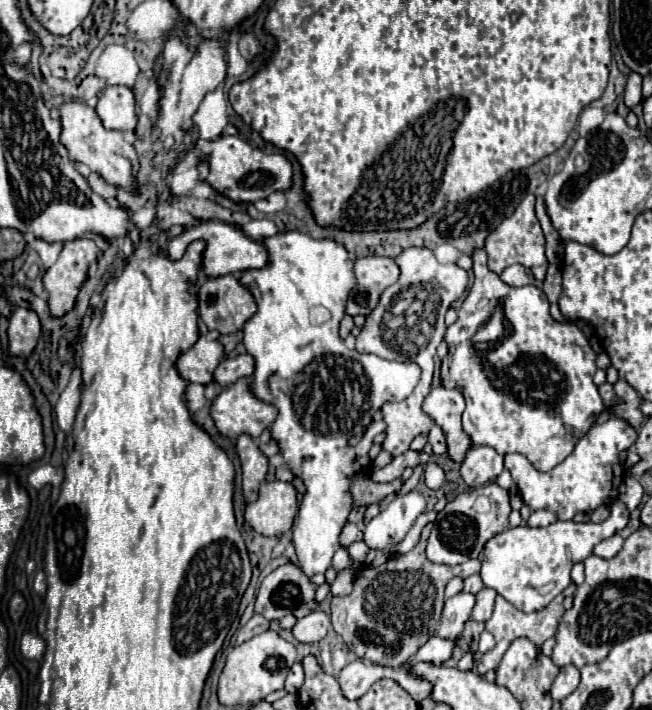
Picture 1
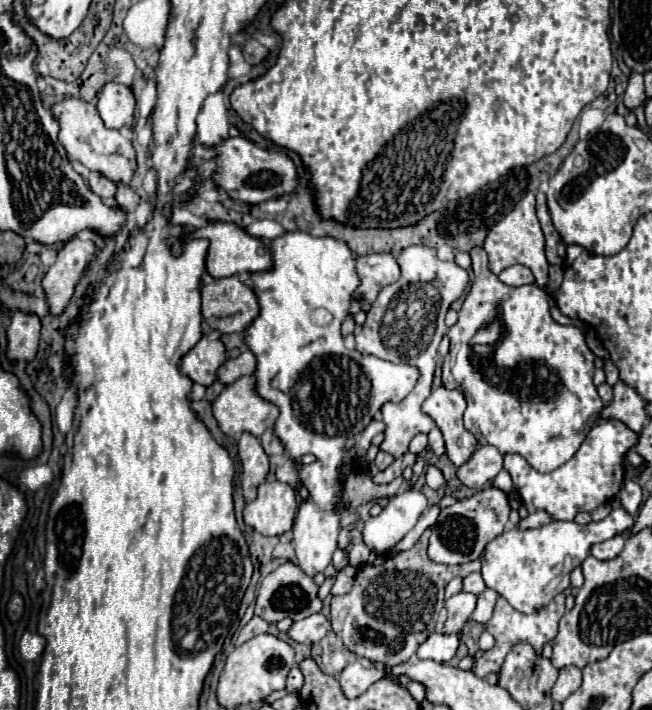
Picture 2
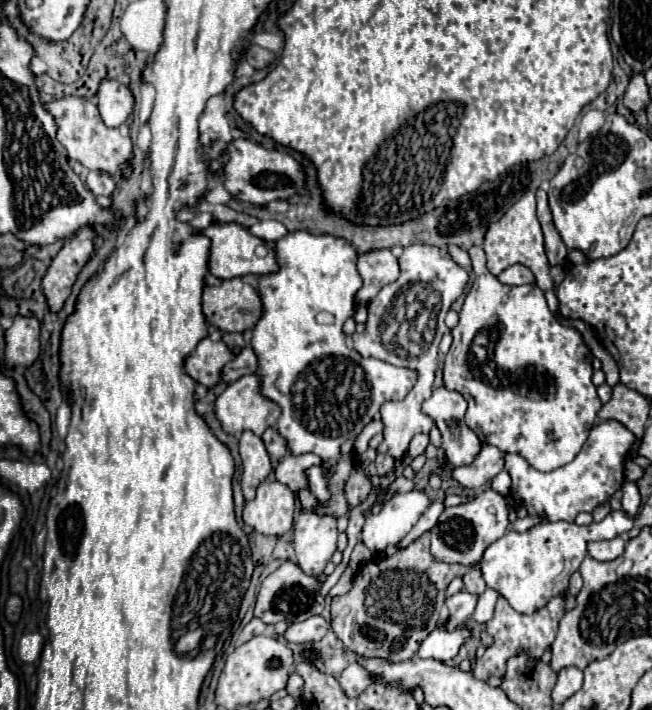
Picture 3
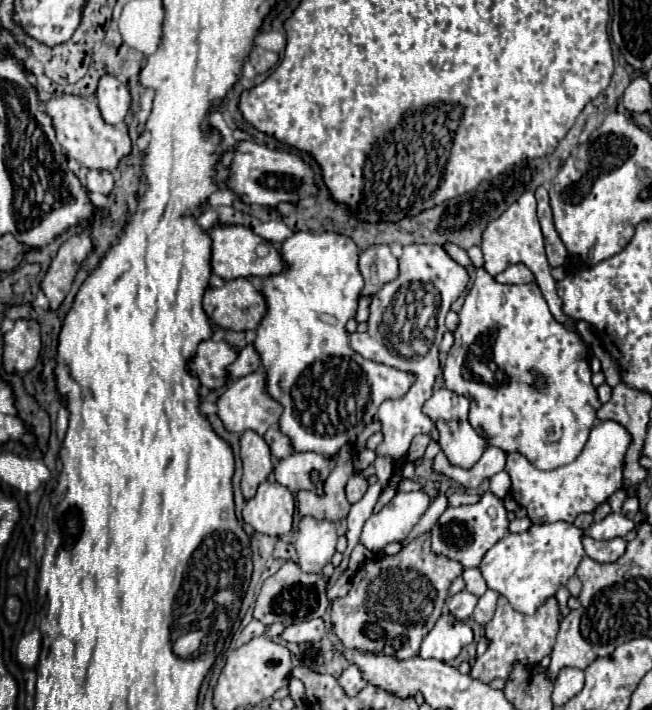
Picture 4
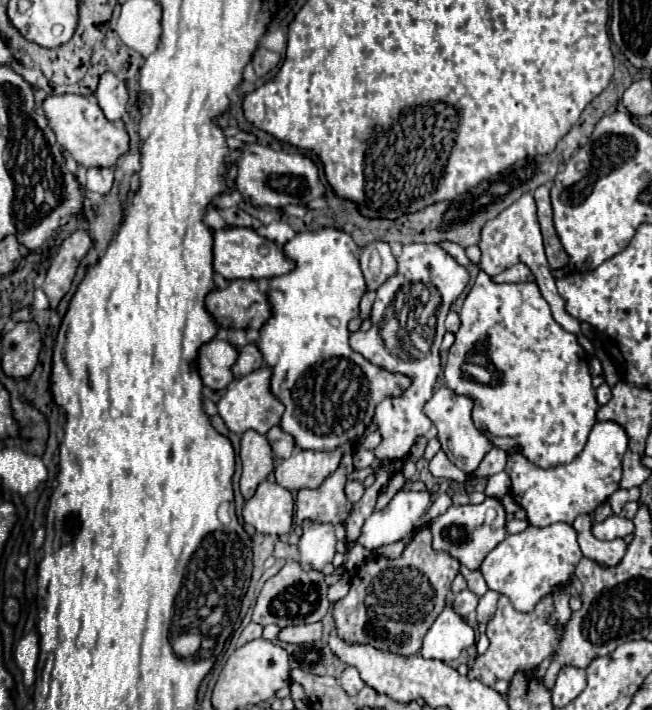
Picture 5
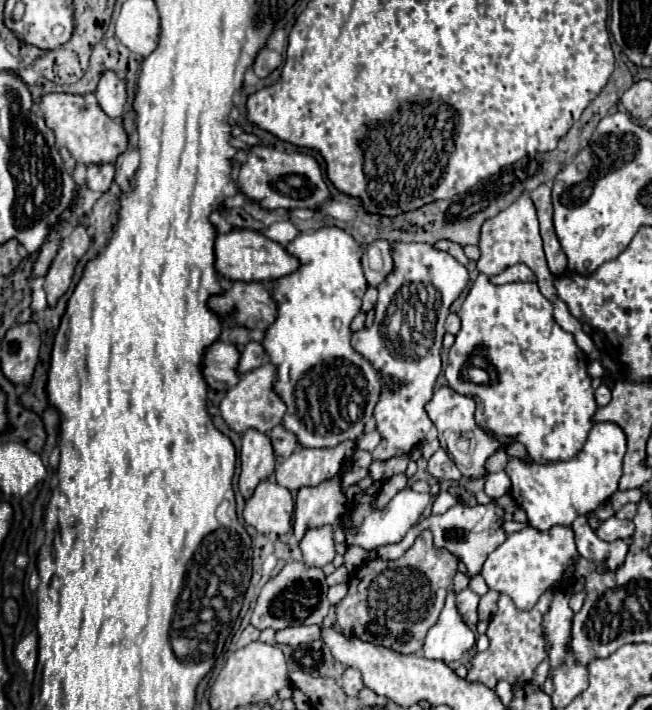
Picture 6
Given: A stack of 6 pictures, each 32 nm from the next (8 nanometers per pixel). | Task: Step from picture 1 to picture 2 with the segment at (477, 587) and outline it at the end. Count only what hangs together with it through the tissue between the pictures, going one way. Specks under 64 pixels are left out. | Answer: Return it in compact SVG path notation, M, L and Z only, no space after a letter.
M472 572L472 574L468 574L464 578L464 590L472 592L472 594L480 594L480 592L486 590L486 584L484 584L480 572Z

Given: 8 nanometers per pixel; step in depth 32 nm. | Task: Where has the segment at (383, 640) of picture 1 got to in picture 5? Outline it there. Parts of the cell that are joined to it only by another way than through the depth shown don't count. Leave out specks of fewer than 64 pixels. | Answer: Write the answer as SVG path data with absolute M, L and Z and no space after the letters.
M430 530L414 536L400 558L372 558L350 580L350 592L334 604L336 632L346 642L370 644L400 656L412 656L422 648L428 628L444 608L460 562L432 548Z

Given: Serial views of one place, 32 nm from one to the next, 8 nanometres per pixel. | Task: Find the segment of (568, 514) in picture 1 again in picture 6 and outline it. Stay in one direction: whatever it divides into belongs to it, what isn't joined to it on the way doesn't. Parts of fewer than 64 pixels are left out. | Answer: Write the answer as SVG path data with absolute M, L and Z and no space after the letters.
M594 424L584 448L572 460L550 464L524 464L516 458L510 458L506 466L506 474L512 480L510 494L516 504L528 514L528 524L532 528L548 532L548 528L552 526L572 526L578 516L594 512L618 490L624 452L626 436L618 424Z

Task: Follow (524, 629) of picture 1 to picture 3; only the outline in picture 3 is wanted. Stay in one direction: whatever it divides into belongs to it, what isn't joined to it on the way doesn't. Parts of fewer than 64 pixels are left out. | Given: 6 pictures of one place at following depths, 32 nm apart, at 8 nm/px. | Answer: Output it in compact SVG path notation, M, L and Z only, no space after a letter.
M502 596L498 598L498 604L496 604L496 612L494 612L494 618L490 622L486 622L486 632L494 638L492 646L486 648L484 656L476 658L474 666L472 666L472 674L478 678L478 680L488 680L490 676L500 676L504 678L504 672L506 672L506 664L512 656L520 654L520 652L528 652L534 660L540 660L542 654L552 646L554 638L556 638L556 632L558 632L558 622L560 618L564 616L564 604L558 604L558 596L552 598L544 608L536 610L532 616L526 616L526 614L520 614L516 612L508 600L504 600Z

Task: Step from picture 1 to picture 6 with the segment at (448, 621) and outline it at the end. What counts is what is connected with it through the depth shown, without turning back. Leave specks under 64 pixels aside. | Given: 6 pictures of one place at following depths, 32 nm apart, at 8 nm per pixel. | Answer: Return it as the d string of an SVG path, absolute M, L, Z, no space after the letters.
M466 588L466 590L462 590L462 592L456 594L456 606L458 606L458 610L460 610L462 616L476 612L478 602L480 602L480 596L474 594L470 588Z

